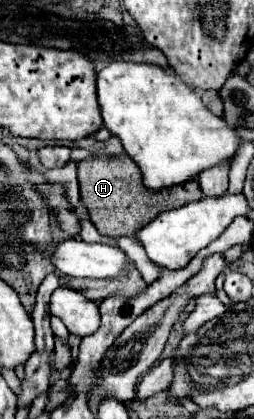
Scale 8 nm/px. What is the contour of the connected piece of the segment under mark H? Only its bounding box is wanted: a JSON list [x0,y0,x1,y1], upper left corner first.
[78,153,198,237]

